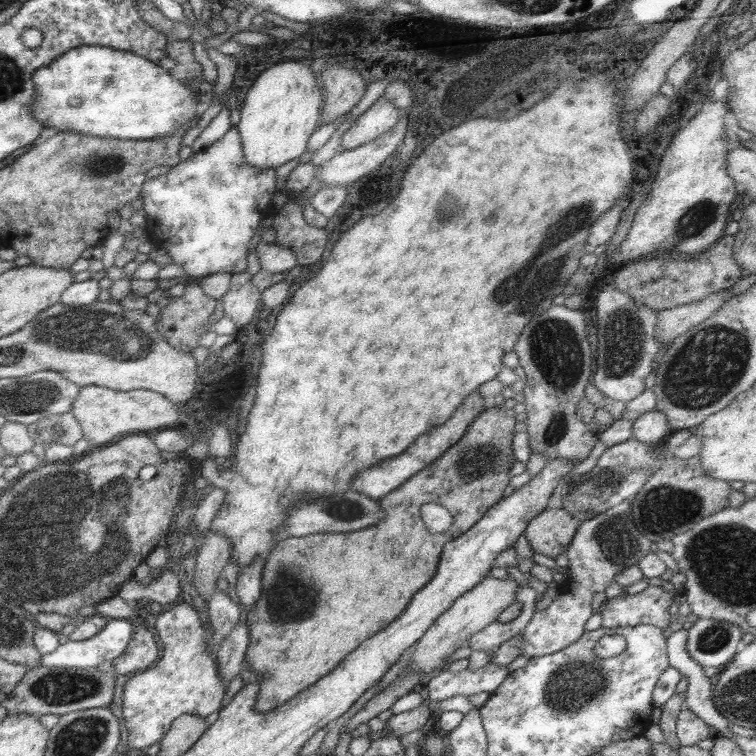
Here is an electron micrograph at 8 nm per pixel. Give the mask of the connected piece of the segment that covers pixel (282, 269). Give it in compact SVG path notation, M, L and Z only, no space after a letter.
M260 240L254 250L260 270L271 274L286 273L297 263L290 248L275 243Z

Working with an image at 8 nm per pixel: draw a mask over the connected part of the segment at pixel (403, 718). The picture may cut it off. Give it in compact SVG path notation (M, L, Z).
M428 699L422 701L415 709L410 709L398 714L391 715L386 721L386 727L381 731L368 731L366 735L375 740L381 737L400 738L403 734L409 734L413 730L419 730L423 726L432 724L433 717L429 711Z

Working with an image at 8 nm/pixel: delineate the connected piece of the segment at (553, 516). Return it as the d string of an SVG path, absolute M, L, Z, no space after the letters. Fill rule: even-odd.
M547 508L527 523L523 533L535 555L555 559L557 554L567 550L579 525L580 520L565 510Z

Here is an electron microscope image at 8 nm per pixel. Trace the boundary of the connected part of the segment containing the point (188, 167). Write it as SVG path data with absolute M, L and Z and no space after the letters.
M232 126L211 146L192 153L179 164L170 167L165 175L147 179L140 188L147 233L153 247L165 250L170 262L182 268L190 280L213 273L238 273L245 270L250 242L263 212L275 194L275 173L272 168L257 168L247 164L242 153L238 130Z

